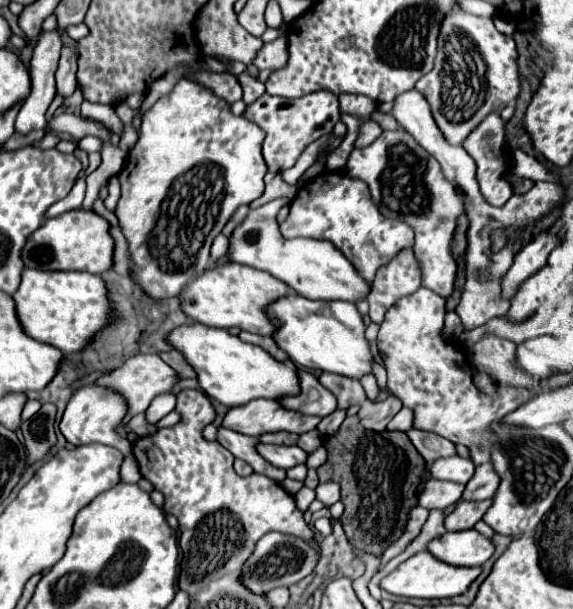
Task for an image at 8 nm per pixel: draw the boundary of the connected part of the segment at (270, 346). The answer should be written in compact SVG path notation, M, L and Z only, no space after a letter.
M241 331L239 338L244 342L263 347L263 349L277 359L277 361L285 361L288 359L286 352L280 349L271 337L261 336L258 334L249 333L247 331Z

